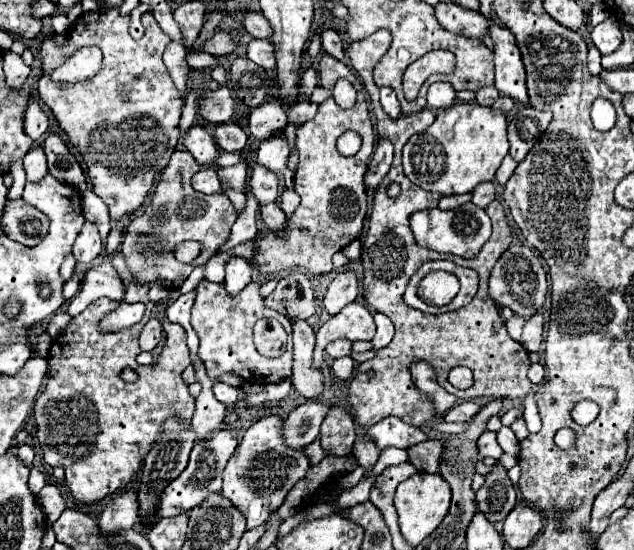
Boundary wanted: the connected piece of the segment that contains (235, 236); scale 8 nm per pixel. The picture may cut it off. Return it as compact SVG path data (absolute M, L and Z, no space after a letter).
M246 186L246 208L244 212L238 216L233 224L228 241L214 254L224 254L224 252L232 249L234 246L252 240L256 237L258 229L256 226L256 215L259 209L258 201L250 192L250 188Z

